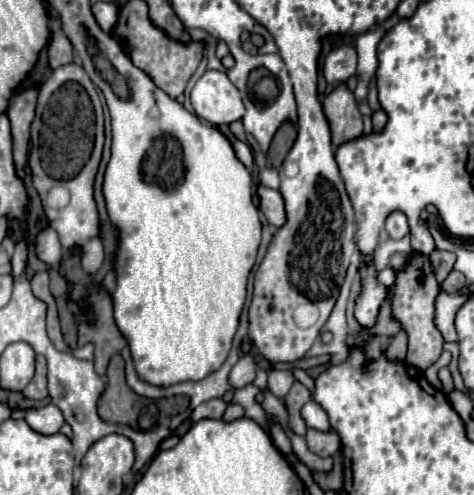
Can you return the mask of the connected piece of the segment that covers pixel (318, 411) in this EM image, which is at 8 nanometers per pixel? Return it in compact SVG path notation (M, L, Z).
M308 401L304 407L302 407L302 419L306 423L312 425L312 419L326 419L326 411L322 411L322 407L318 407L318 403L314 401Z

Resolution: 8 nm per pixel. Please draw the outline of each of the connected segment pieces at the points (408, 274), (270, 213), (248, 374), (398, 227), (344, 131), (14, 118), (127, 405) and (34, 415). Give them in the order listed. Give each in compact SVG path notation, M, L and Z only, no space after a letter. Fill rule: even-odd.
M416 253L416 259L412 261L408 259L408 255L394 255L394 259L390 259L390 265L398 271L396 283L392 287L392 311L394 317L404 325L404 331L408 333L406 363L426 371L432 363L438 361L444 345L444 339L434 325L434 301L440 291L438 281L432 273L428 257L424 255Z
M260 185L258 195L260 195L260 211L264 213L268 223L272 223L274 227L282 227L286 223L286 209L280 191Z
M256 349L250 351L248 355L248 361L238 361L230 373L230 385L234 389L240 389L240 387L246 387L250 385L254 379L256 379Z
M394 213L386 219L386 233L392 237L392 239L402 239L404 235L408 235L408 221L402 213Z
M340 83L330 95L326 95L324 113L332 129L334 147L362 135L362 115L358 111L354 93L346 83Z
M30 87L22 91L18 97L10 99L8 119L12 127L12 145L14 145L14 165L16 175L20 179L26 177L26 161L28 161L28 143L30 143L30 125L36 115L38 89Z
M114 355L108 365L108 385L98 401L98 415L106 423L124 423L138 427L138 415L146 407L146 399L138 397L124 381L124 359Z
M46 405L40 409L28 409L26 411L26 423L42 435L54 435L60 431L60 427L64 425L64 417L58 411L56 405Z

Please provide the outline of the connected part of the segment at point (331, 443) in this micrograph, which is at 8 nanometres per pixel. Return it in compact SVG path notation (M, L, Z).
M312 431L312 445L310 447L314 453L320 453L324 457L332 457L334 453L340 451L340 437L336 435L336 431L330 431L330 433Z

